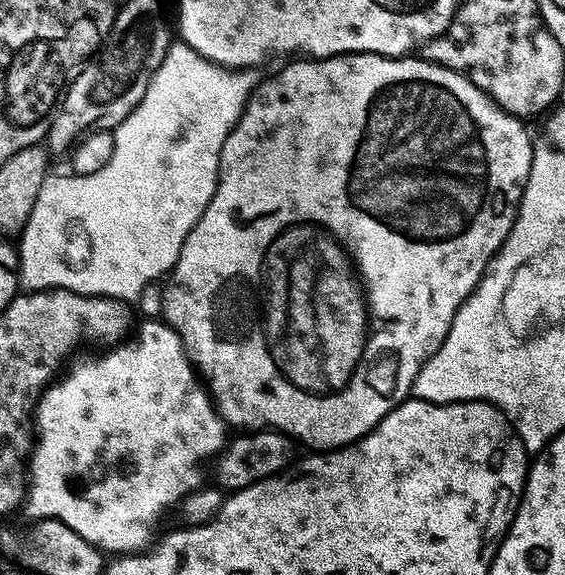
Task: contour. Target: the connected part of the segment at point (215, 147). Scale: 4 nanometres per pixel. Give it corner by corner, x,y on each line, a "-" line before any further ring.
169,43
166,58
162,62
162,66
158,66
156,73
150,78
150,86
146,86
146,94
142,94
142,102
138,102
136,109
112,132
114,154
110,158
110,162
106,162
106,166
102,166
102,170
98,170
94,174
85,176
49,175
41,182
38,198
34,202
34,210
30,210
30,218
26,222
24,231
18,237
18,275
23,287
28,290
65,288
83,296
109,296
115,300
136,302
147,283
159,281
162,278
160,276
167,277
171,273
172,267
178,262
178,254
182,250
184,239
188,237
190,230
194,230
198,218
202,218
202,214
214,194
216,179
220,177
222,146
226,142
230,130
239,122
240,116
244,113
244,107
252,98
252,92
262,79
261,73
258,73
259,71
256,70
224,68
209,60
208,57
198,54
188,44

